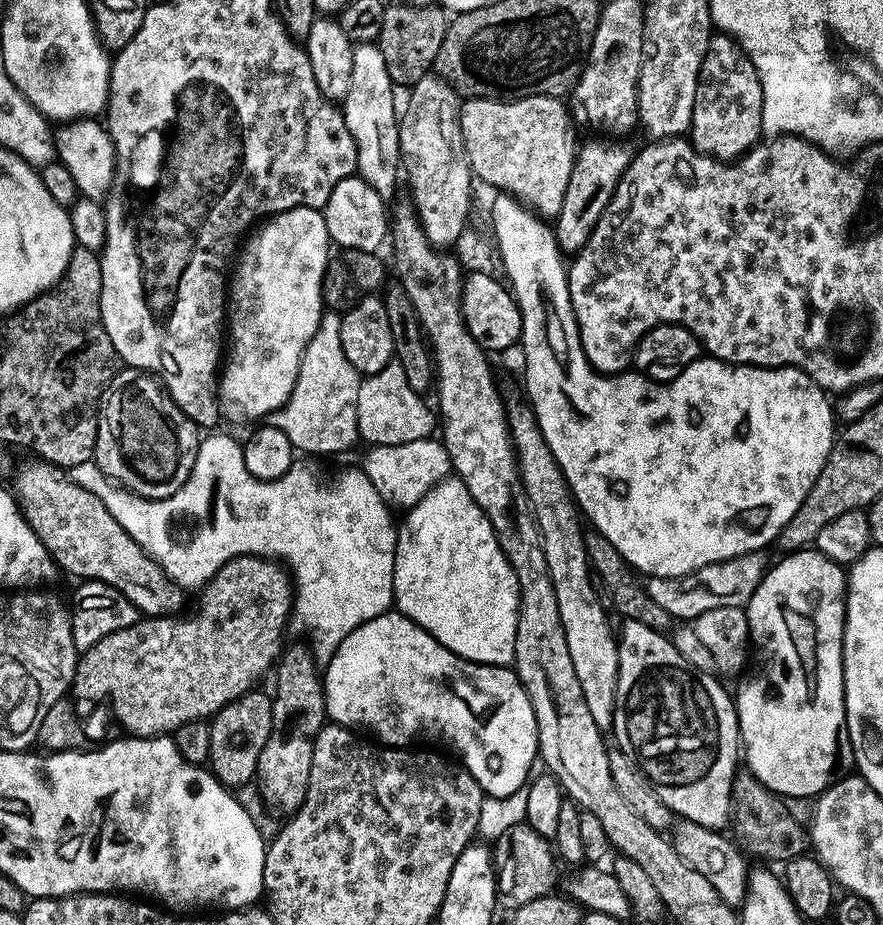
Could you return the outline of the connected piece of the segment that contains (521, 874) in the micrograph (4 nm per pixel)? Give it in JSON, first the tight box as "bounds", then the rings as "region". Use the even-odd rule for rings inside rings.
{"bounds":[491,823,557,909],"region":[[[528,823],[514,825],[497,838],[491,857],[496,874],[498,904],[501,909],[521,908],[526,906],[526,902],[534,902],[534,898],[542,898],[553,891],[552,883],[556,880],[557,864],[553,845],[545,837],[539,836]]]}

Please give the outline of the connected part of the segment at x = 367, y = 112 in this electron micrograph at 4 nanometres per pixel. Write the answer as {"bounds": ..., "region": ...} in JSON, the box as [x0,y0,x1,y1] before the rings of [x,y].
{"bounds":[342,43,401,201],"region":[[[375,43],[357,44],[352,49],[352,69],[350,70],[350,90],[342,102],[344,121],[356,143],[356,166],[360,179],[367,182],[384,201],[391,201],[396,192],[396,172],[401,171],[400,126],[398,108],[396,112],[396,96],[390,74],[386,74],[386,61],[382,58],[382,50]]]}

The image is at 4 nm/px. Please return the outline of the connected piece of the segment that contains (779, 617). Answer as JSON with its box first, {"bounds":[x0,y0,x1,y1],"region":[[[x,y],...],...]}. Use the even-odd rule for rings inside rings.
{"bounds":[734,550,854,798],"region":[[[792,550],[787,553],[785,560],[780,560],[776,565],[769,567],[748,599],[746,611],[748,613],[748,630],[751,643],[754,645],[754,660],[757,660],[756,673],[740,688],[740,693],[735,693],[734,703],[736,716],[740,719],[740,739],[742,752],[746,757],[747,767],[756,776],[760,783],[768,789],[785,798],[792,796],[819,797],[820,793],[827,790],[837,780],[849,775],[854,768],[853,737],[848,734],[848,721],[844,714],[844,613],[846,611],[846,572],[841,565],[821,552],[815,550]]]}

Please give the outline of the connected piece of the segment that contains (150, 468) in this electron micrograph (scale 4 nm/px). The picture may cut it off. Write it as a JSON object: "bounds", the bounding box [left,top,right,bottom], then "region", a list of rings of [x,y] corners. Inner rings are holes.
{"bounds":[94,367,201,499],"region":[[[125,367],[124,372],[117,371],[110,381],[106,399],[102,404],[100,430],[96,434],[96,455],[94,461],[113,482],[148,499],[164,499],[174,494],[190,478],[196,467],[196,456],[200,453],[201,429],[193,420],[187,419],[181,408],[173,407],[172,424],[164,413],[166,396],[147,371]]]}

